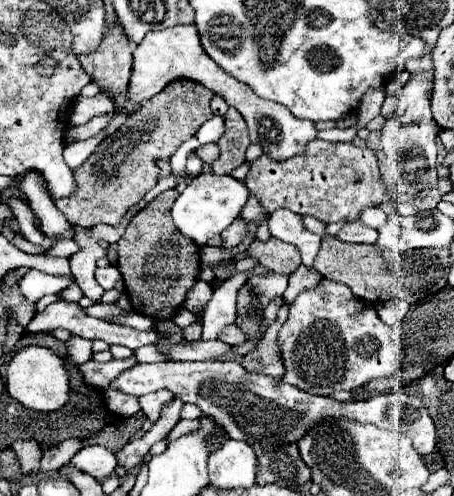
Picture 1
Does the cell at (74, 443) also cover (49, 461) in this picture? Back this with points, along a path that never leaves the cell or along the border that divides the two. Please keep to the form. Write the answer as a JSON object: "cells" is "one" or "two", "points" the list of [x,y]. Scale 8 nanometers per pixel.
{"cells":"one","points":[[61,455]]}

